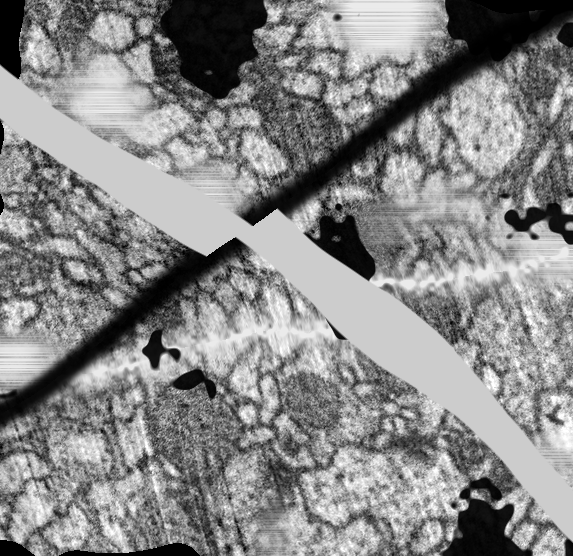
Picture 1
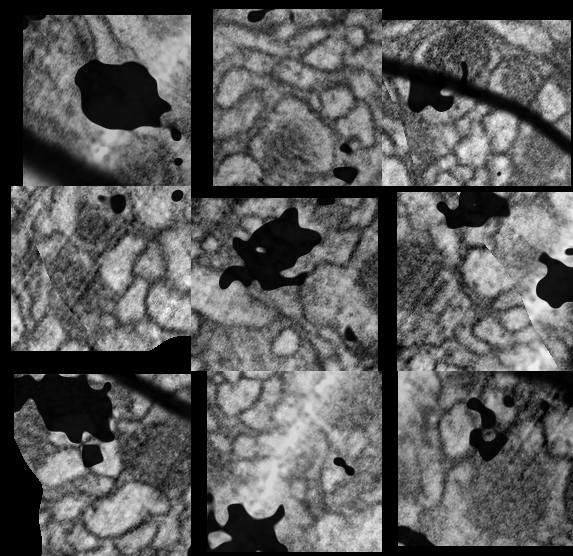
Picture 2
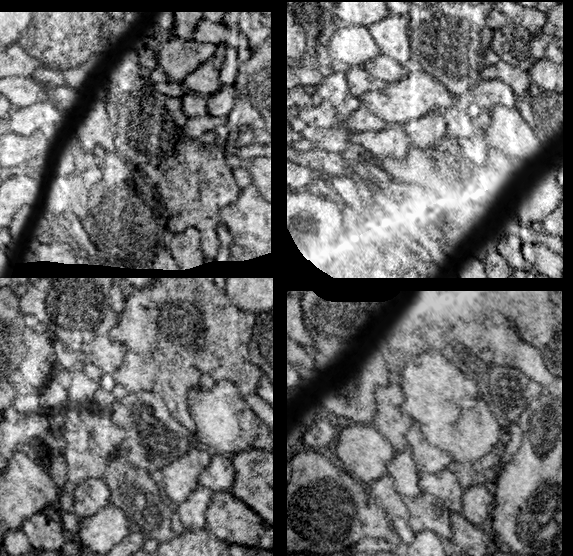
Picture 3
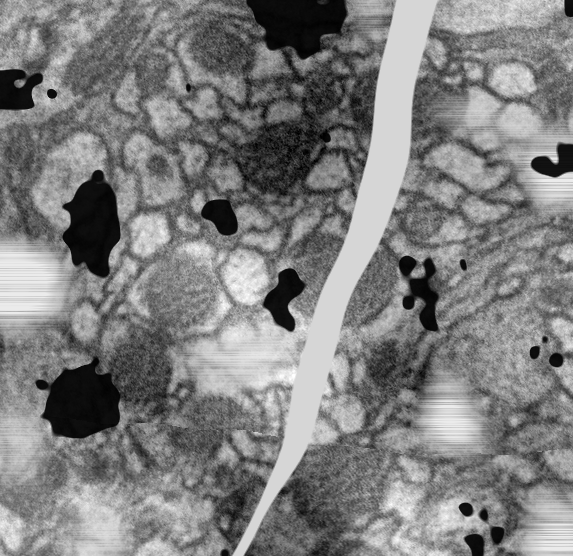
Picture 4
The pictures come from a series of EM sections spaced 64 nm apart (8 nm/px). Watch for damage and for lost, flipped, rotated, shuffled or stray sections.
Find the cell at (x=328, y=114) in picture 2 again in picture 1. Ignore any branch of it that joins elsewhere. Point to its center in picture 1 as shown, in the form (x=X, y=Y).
(x=123, y=405)

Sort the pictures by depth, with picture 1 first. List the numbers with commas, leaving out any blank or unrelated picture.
1, 4, 3, 2

